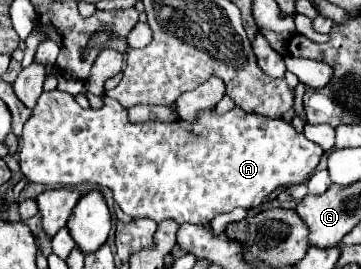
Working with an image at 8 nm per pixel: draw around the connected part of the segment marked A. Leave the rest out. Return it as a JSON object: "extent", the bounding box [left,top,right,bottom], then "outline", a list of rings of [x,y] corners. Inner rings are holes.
{"extent":[19,90,323,224],"outline":[[[51,90],[51,92],[43,92],[39,96],[39,102],[35,104],[29,120],[25,122],[25,128],[23,128],[23,136],[21,136],[21,150],[19,150],[19,162],[21,162],[21,172],[31,180],[31,182],[39,182],[39,184],[81,184],[81,182],[91,182],[91,184],[101,184],[101,186],[107,186],[113,190],[113,198],[115,202],[121,206],[121,210],[133,218],[151,218],[155,220],[157,224],[171,218],[179,224],[209,224],[217,214],[223,214],[223,212],[231,212],[233,208],[237,206],[243,206],[243,208],[255,208],[259,206],[261,202],[265,202],[267,194],[271,194],[275,188],[279,186],[291,186],[291,184],[301,184],[305,182],[313,170],[317,168],[319,160],[323,156],[323,150],[321,146],[317,146],[315,142],[307,140],[303,134],[299,134],[289,120],[273,120],[273,118],[267,118],[267,116],[257,116],[257,114],[247,114],[239,108],[233,108],[231,112],[227,112],[225,116],[217,116],[215,110],[209,110],[209,112],[201,112],[197,122],[183,122],[183,120],[177,120],[177,122],[157,122],[157,120],[151,120],[151,122],[143,122],[143,124],[131,124],[127,120],[127,110],[115,102],[113,98],[105,98],[105,104],[101,110],[83,110],[75,98],[67,92],[61,92],[61,90]]]}

